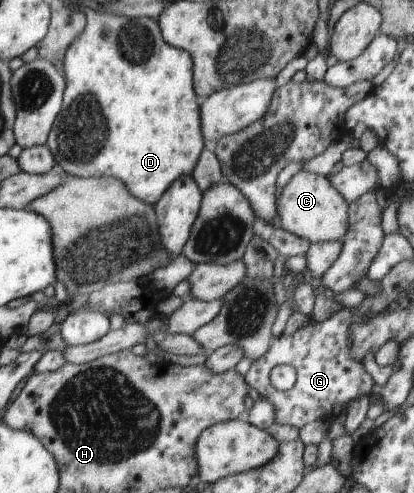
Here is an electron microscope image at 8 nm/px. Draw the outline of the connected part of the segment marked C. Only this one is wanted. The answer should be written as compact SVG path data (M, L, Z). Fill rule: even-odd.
M301 170L282 189L276 211L283 229L308 240L311 244L344 238L349 228L349 203L329 182L328 176Z

